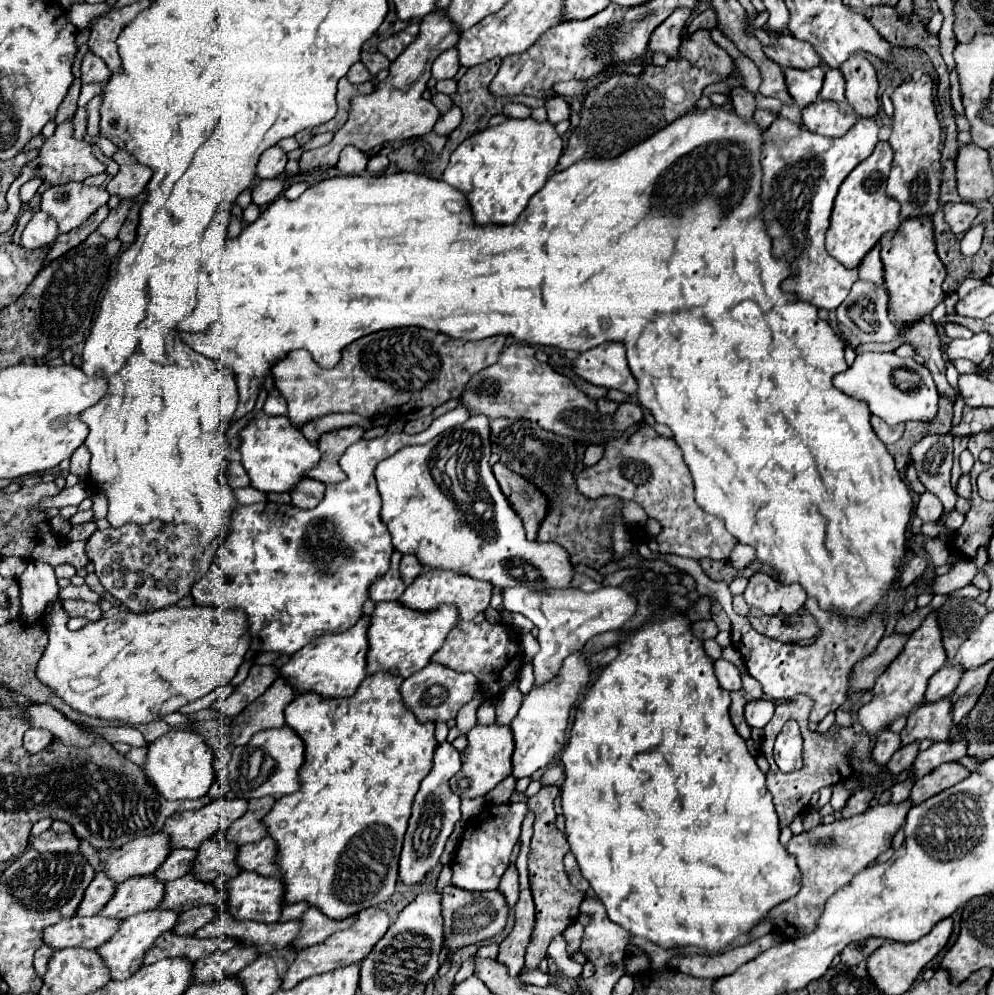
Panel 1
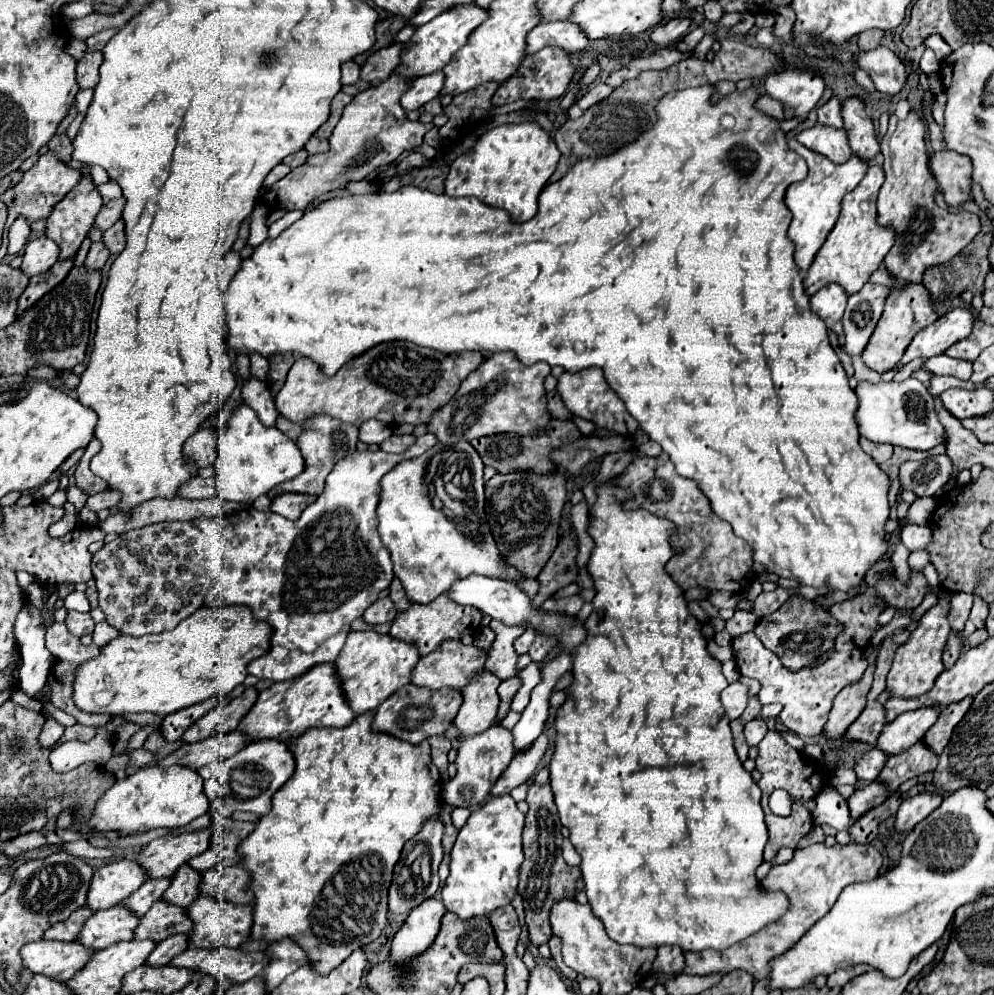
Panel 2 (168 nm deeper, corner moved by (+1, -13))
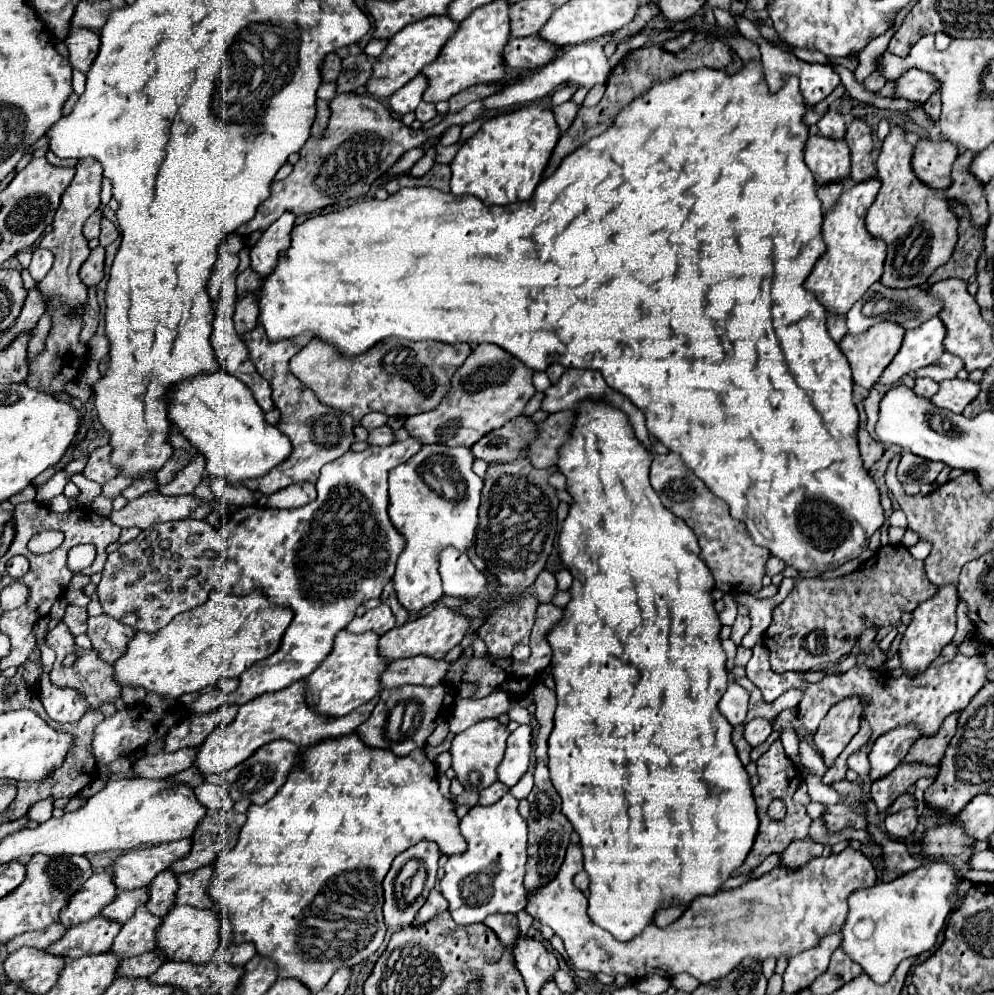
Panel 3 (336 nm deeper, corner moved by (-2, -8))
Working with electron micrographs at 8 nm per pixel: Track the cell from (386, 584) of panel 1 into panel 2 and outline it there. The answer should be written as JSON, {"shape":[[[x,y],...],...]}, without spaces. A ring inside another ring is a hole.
{"shape":[[[384,597],[384,599],[374,601],[374,605],[370,605],[370,607],[366,609],[364,621],[370,623],[370,625],[376,625],[376,623],[390,623],[396,615],[398,615],[398,611],[394,609],[394,603],[390,601],[390,597]]]}

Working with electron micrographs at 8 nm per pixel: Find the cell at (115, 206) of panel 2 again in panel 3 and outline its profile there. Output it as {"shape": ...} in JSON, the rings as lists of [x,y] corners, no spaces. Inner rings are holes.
{"shape":[[[99,210],[93,212],[93,214],[87,218],[87,222],[85,222],[85,226],[83,226],[83,236],[85,236],[87,240],[93,240],[93,238],[99,236],[99,222],[101,222],[101,212],[99,212]]]}

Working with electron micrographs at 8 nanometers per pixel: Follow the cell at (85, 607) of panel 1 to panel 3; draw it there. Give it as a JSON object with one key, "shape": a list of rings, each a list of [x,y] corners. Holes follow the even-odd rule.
{"shape":[[[67,606],[67,612],[65,612],[65,620],[63,622],[69,626],[69,632],[73,636],[85,634],[85,620],[87,620],[87,610],[85,608]]]}

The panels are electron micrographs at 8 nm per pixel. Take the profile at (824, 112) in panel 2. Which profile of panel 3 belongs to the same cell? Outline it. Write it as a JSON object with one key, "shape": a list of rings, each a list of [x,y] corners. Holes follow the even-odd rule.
{"shape":[[[829,108],[827,114],[819,120],[817,126],[819,126],[819,134],[821,136],[833,138],[833,140],[843,140],[845,138],[845,132],[847,132],[845,118],[835,108]]]}

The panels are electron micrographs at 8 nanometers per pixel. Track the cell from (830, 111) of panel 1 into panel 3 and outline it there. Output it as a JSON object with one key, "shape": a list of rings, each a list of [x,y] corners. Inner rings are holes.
{"shape":[[[811,136],[807,140],[807,148],[805,148],[805,162],[807,162],[809,170],[813,172],[813,178],[815,178],[817,186],[833,184],[837,180],[845,180],[849,176],[849,146],[843,140]]]}

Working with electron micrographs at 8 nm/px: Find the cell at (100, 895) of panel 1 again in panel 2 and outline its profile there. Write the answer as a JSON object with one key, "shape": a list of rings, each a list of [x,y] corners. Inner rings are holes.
{"shape":[[[82,905],[76,909],[66,921],[60,921],[58,925],[50,927],[44,935],[44,939],[58,939],[58,941],[74,941],[78,937],[78,931],[82,931],[82,925],[92,917],[94,911],[88,905]]]}

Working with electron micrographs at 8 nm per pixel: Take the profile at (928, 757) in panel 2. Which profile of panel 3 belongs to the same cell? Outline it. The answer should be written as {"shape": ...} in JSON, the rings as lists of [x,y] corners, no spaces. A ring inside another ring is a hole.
{"shape":[[[899,764],[891,774],[871,784],[869,798],[875,802],[877,812],[887,812],[887,808],[905,794],[919,778],[935,778],[939,772],[937,766],[925,764]]]}

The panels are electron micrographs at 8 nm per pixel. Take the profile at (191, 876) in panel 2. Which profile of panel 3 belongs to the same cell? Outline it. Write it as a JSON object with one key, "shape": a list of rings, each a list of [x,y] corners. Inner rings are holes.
{"shape":[[[169,870],[161,872],[149,884],[149,900],[145,904],[147,910],[151,914],[163,918],[169,912],[169,908],[173,906],[175,892],[177,892],[177,876]]]}

